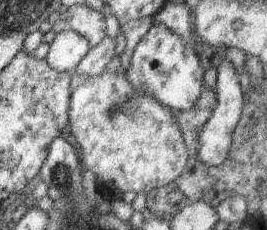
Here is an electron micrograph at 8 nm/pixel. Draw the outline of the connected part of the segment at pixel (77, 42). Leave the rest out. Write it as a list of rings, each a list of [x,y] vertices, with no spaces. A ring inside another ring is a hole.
[[[68,29],[57,34],[49,45],[45,61],[55,71],[72,73],[90,49],[91,45],[85,36]]]

